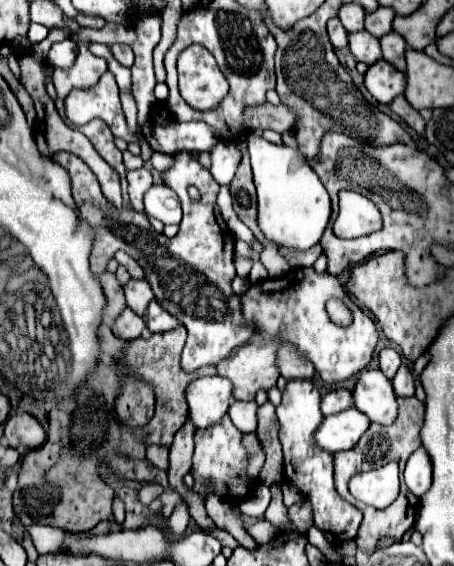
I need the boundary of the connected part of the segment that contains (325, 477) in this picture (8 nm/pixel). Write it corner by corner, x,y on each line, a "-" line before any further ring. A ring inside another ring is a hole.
291,380
283,390
283,400
277,406
279,418
279,442
283,446
284,474
299,486
301,492
309,498
313,506
313,520
315,526
325,534
325,538
335,546
345,540
353,540
359,524
361,524
361,510
353,504
339,498
333,486
333,456
329,452
319,450
313,444
313,432
321,424
323,414
319,410
321,394
309,380

